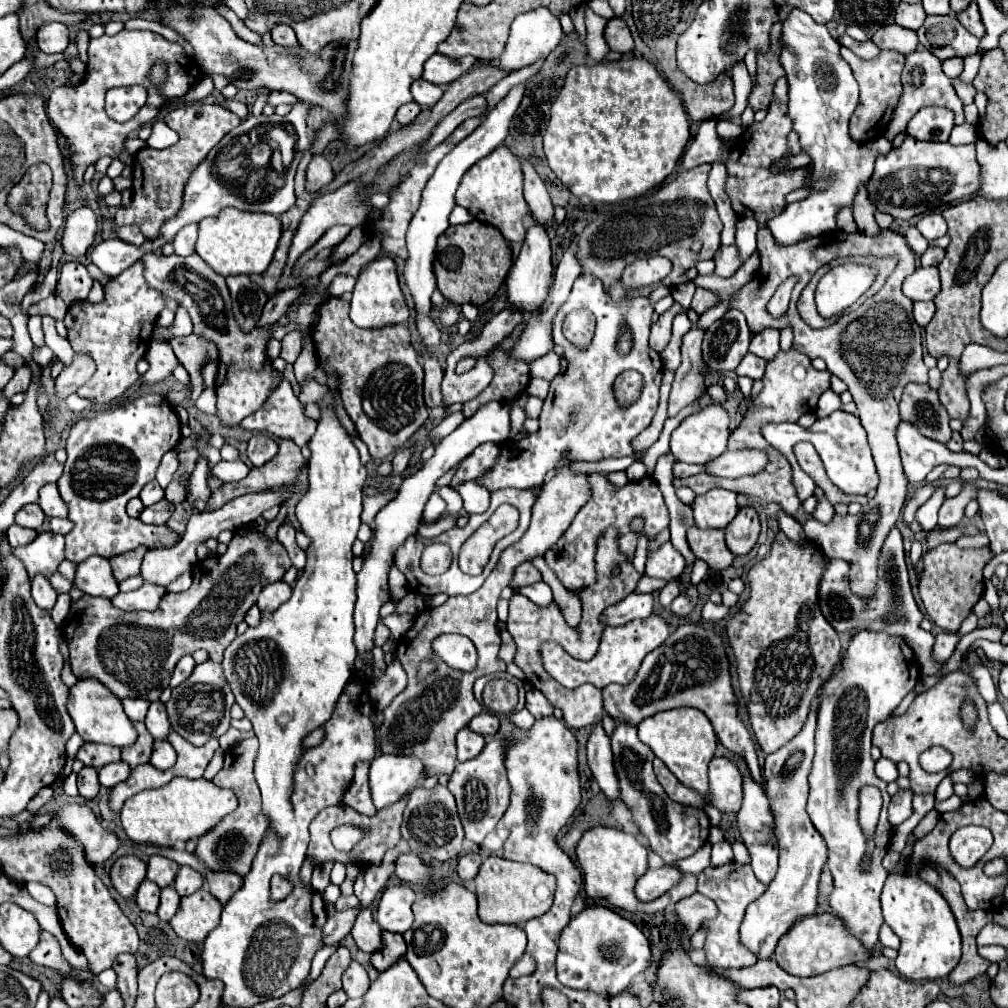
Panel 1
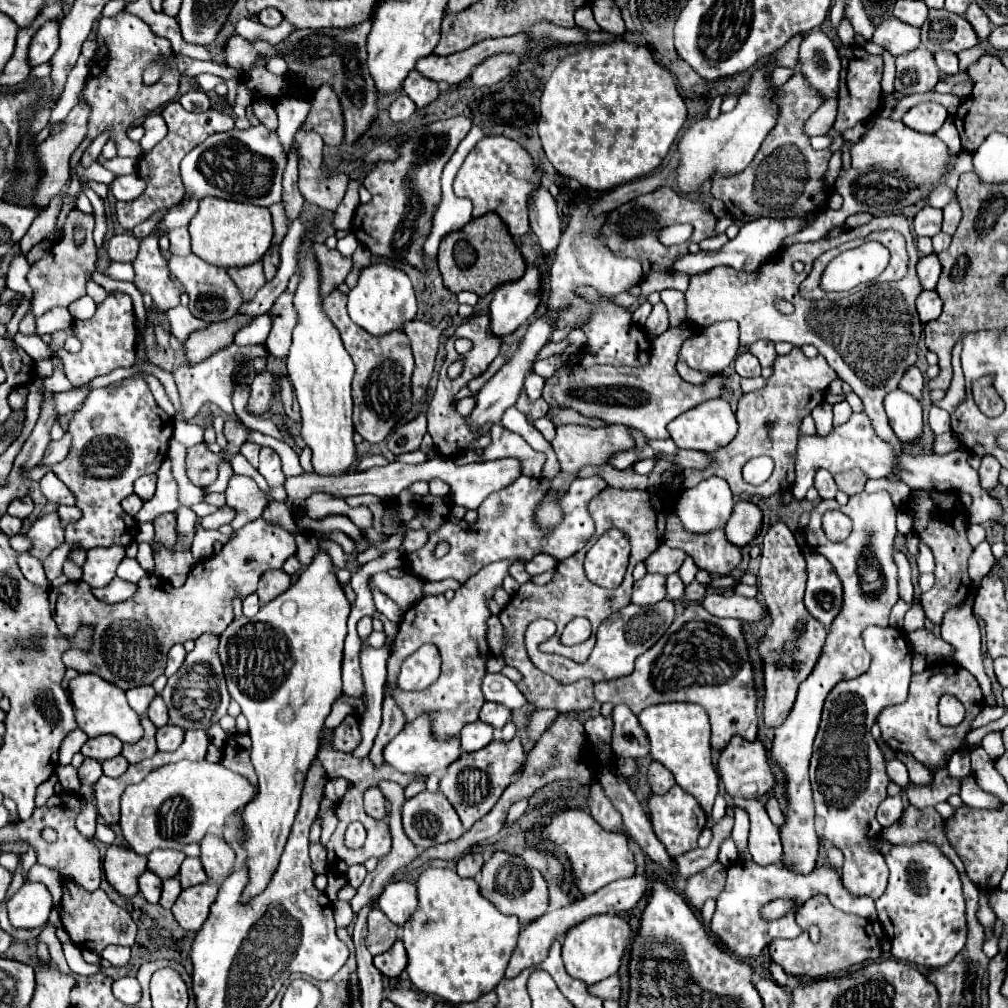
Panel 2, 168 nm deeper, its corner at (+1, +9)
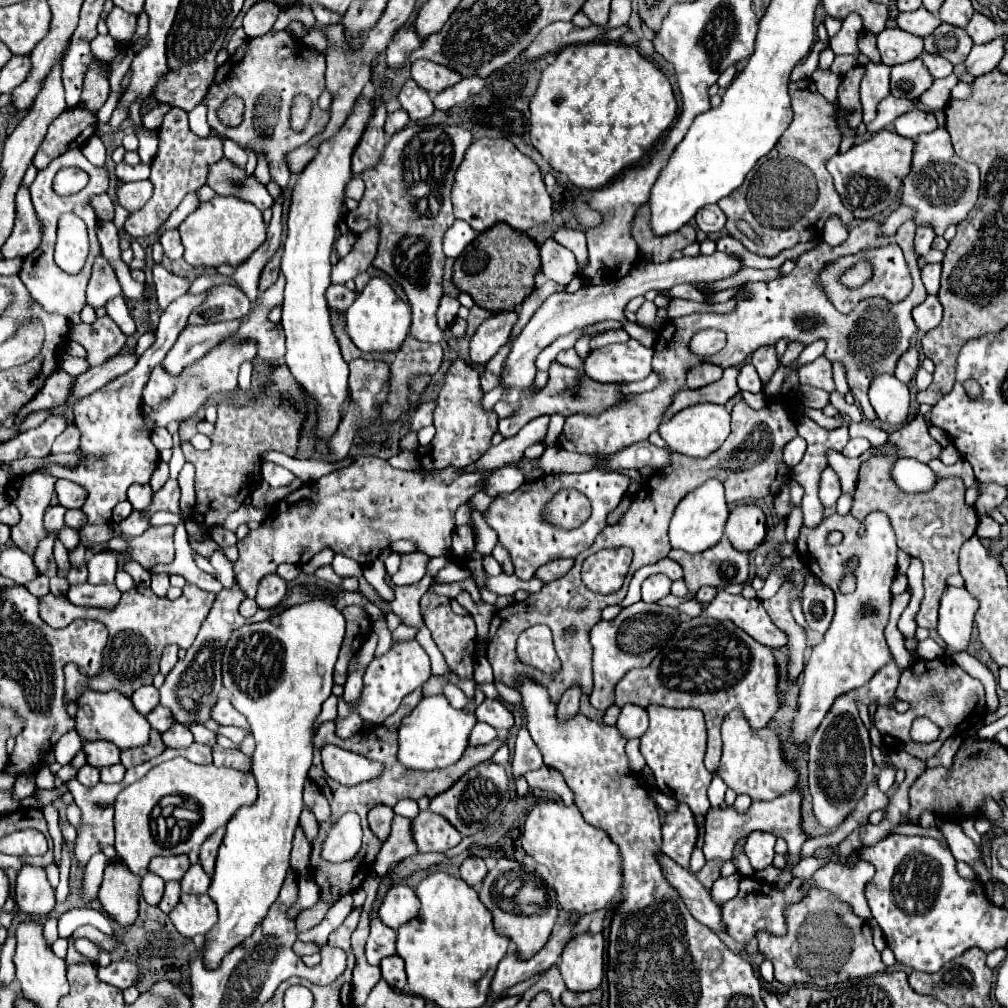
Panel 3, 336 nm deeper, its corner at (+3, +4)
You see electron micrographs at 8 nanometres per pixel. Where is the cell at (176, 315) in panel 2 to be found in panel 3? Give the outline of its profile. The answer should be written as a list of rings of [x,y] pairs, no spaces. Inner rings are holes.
[[[230,320],[220,324],[206,324],[206,326],[186,326],[184,332],[180,332],[174,348],[164,358],[162,366],[170,374],[180,374],[186,366],[194,364],[208,352],[208,348],[216,348],[220,340],[228,340],[228,336],[234,336],[240,328],[242,320]]]

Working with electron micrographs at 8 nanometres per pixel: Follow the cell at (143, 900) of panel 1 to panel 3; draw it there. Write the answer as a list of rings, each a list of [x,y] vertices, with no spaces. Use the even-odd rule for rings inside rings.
[[[146,872],[142,876],[142,896],[144,896],[144,900],[148,904],[156,906],[162,900],[162,894],[164,894],[164,880],[156,874]]]

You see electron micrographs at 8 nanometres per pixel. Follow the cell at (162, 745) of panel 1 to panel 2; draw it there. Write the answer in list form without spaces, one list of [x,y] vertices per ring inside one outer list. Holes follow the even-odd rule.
[[[174,725],[160,727],[156,733],[156,741],[160,751],[176,751],[184,741],[184,731],[182,727],[174,727]]]

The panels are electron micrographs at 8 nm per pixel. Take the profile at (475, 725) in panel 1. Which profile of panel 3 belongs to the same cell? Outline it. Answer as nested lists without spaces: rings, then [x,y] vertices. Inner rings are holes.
[[[486,698],[480,706],[476,706],[474,710],[476,714],[476,720],[478,722],[486,722],[490,724],[492,728],[496,728],[498,732],[506,732],[514,726],[514,716],[512,712],[504,706],[504,702],[500,700],[490,700]]]

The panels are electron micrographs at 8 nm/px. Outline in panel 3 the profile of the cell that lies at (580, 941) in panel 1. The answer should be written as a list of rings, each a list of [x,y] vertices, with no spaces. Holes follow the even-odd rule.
[[[580,934],[572,938],[558,962],[562,978],[572,992],[588,992],[602,984],[606,940],[598,934]]]

